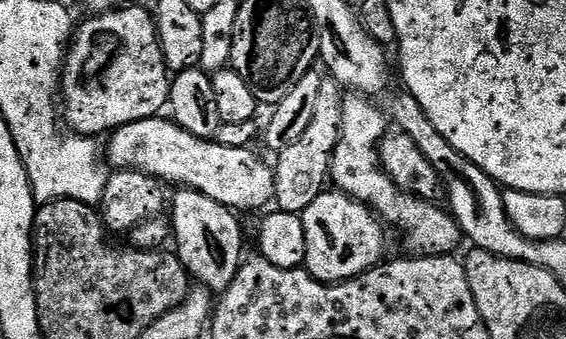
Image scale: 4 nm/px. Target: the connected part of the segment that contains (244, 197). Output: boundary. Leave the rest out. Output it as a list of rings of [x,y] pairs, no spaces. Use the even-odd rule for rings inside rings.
[[[155,117],[153,119],[145,119],[144,121],[132,121],[128,125],[123,127],[118,127],[109,136],[110,144],[104,147],[104,155],[108,160],[109,166],[114,169],[121,169],[123,171],[139,171],[145,175],[151,175],[153,179],[162,180],[163,184],[171,185],[170,183],[178,183],[174,185],[181,185],[183,188],[192,191],[203,191],[208,197],[212,197],[212,201],[220,201],[220,205],[233,209],[235,212],[243,213],[242,211],[250,211],[253,207],[262,207],[267,202],[268,204],[274,198],[274,169],[273,166],[268,162],[265,163],[258,155],[253,155],[251,148],[249,146],[242,148],[229,148],[228,145],[222,143],[221,141],[211,141],[208,139],[201,139],[196,137],[192,133],[188,133],[183,129],[180,124],[174,122],[173,118],[165,117]]]

